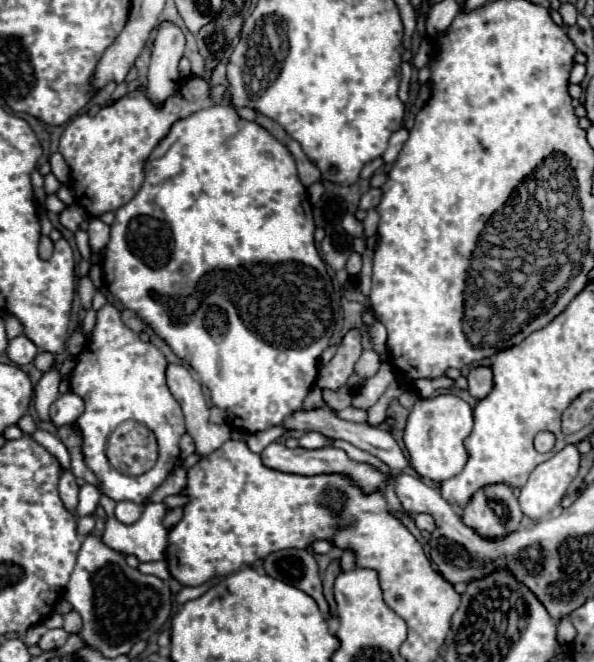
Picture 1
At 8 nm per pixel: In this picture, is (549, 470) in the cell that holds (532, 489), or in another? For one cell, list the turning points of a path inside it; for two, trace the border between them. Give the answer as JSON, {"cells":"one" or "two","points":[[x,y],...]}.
{"cells":"one","points":[[542,478]]}

